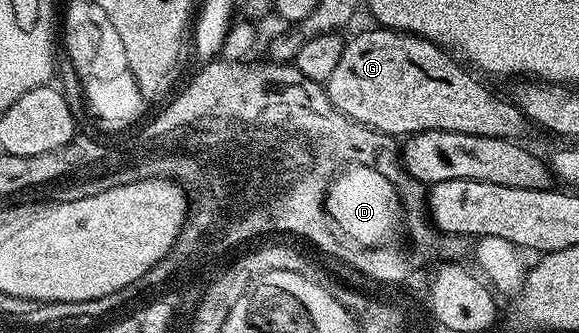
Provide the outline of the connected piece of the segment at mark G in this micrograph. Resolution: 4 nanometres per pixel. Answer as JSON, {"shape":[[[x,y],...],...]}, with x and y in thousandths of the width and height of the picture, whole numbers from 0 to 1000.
{"shape":[[[641,78],[636,96],[620,96],[594,129],[589,186],[568,222],[561,261],[582,333],[677,414],[741,390],[896,414],[914,384],[910,351],[881,297],[853,288],[812,222],[784,165],[732,108]]]}

